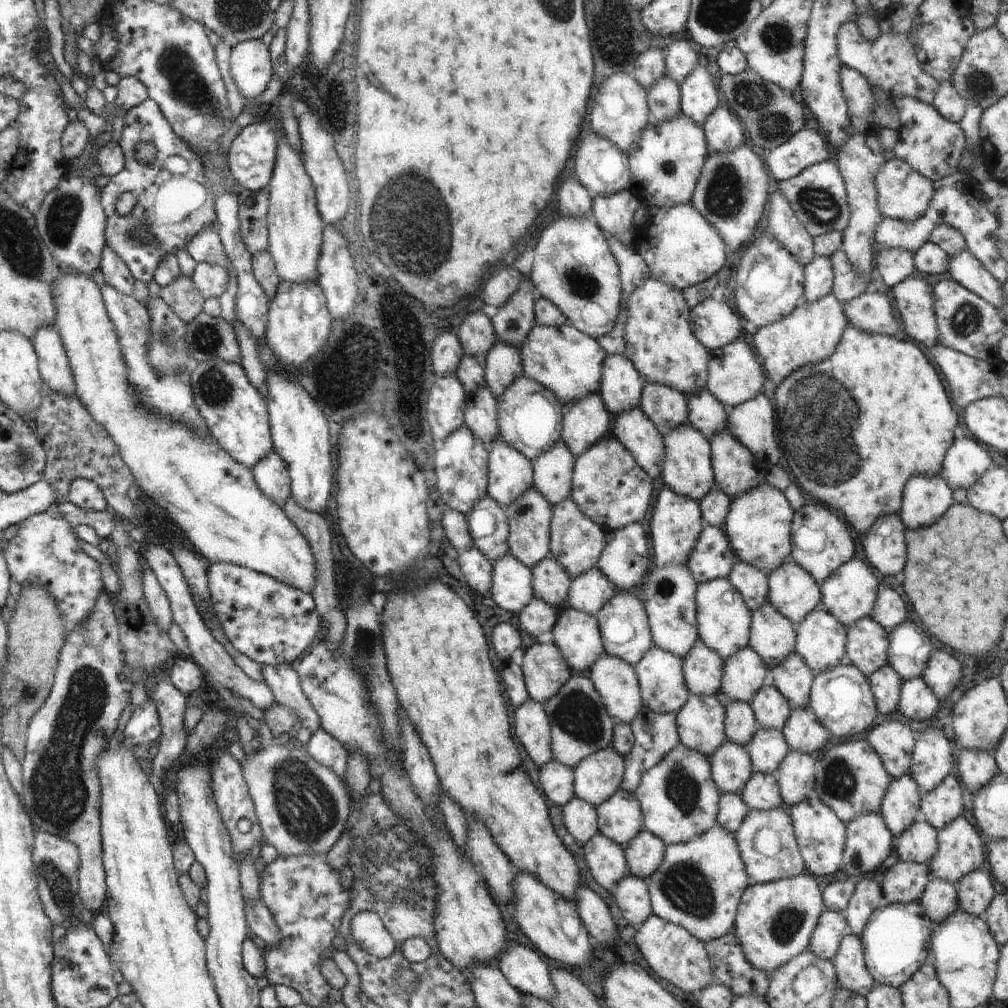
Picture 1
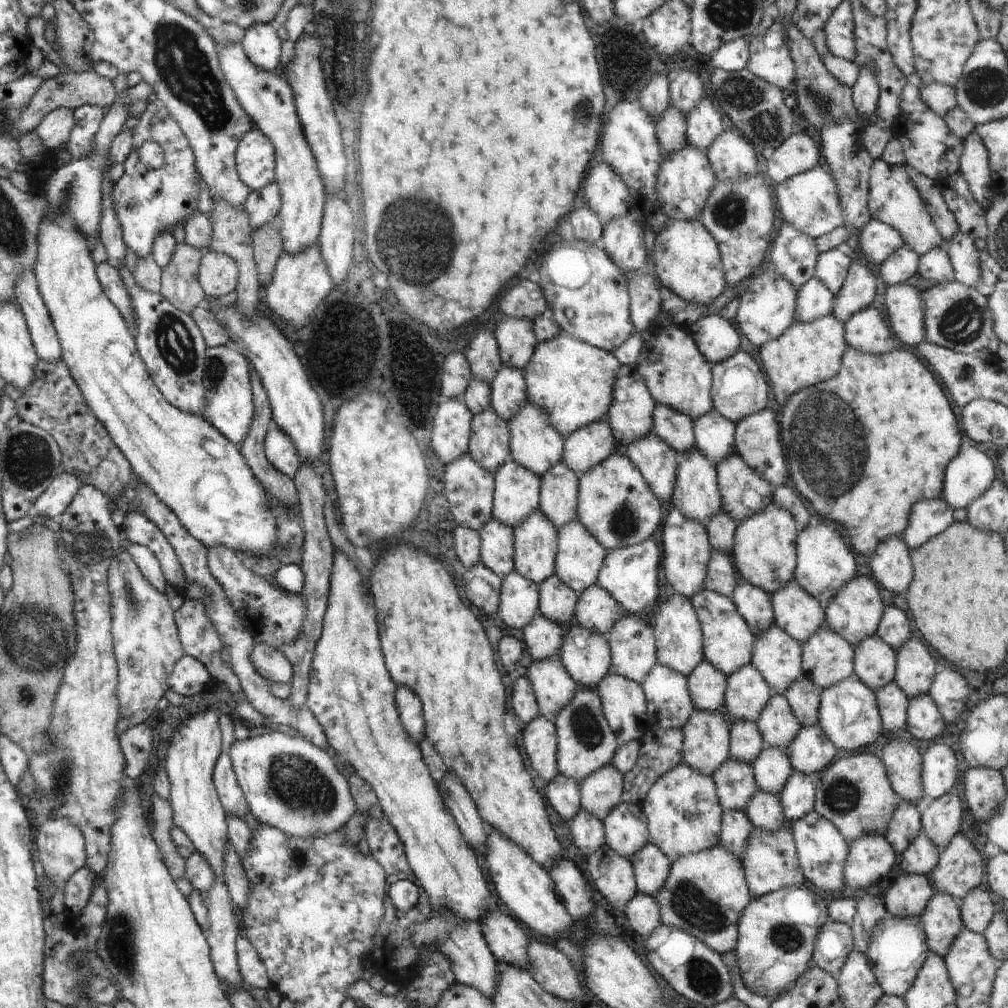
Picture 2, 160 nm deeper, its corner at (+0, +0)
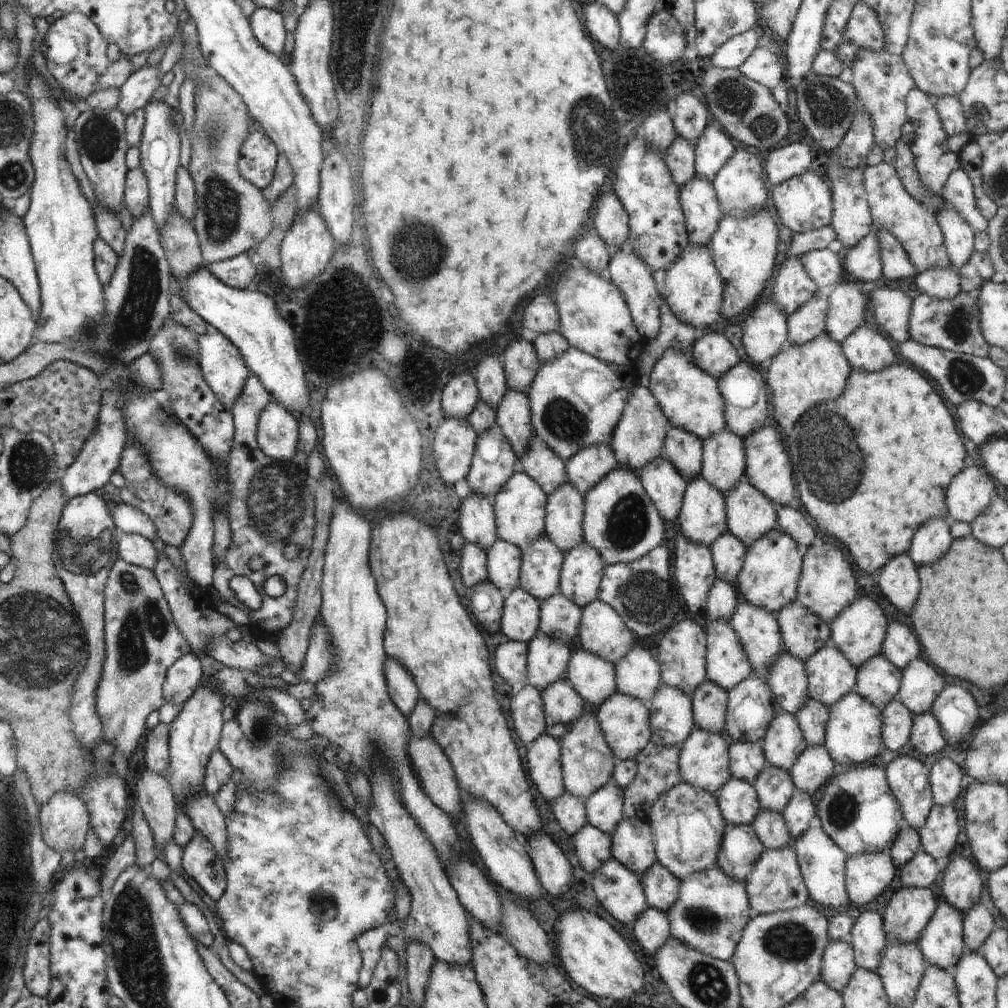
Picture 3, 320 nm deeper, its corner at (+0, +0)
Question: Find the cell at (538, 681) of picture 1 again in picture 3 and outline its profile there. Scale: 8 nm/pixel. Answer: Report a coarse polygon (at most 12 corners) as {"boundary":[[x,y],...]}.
{"boundary":[[567,680],[539,692],[544,732],[559,740],[584,702]]}

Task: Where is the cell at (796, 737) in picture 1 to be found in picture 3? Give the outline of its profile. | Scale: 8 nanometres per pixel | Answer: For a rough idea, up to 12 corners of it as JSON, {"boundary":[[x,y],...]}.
{"boundary":[[823,745],[806,746],[789,767],[797,790],[811,795],[831,778]]}

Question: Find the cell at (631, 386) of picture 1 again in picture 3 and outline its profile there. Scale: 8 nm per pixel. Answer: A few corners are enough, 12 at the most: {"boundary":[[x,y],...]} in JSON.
{"boundary":[[635,383],[608,444],[636,473],[659,457],[667,422]]}

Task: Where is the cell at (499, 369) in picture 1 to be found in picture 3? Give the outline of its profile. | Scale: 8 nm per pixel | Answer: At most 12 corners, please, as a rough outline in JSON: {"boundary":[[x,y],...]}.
{"boundary":[[508,389],[495,422],[520,457],[532,437],[528,398]]}

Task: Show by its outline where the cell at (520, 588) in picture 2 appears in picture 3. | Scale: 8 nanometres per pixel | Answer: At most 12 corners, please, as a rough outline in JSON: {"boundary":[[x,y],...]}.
{"boundary":[[517,587],[504,596],[500,632],[527,644],[538,630],[536,598]]}

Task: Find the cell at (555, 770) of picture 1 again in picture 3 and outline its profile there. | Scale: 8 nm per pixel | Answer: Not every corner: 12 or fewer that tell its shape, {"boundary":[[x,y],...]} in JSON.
{"boundary":[[565,790],[549,808],[573,836],[586,823],[584,802]]}

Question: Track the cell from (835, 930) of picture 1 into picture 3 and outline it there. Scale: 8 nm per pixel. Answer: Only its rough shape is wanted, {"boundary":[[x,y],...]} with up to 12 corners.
{"boundary":[[847,940],[829,941],[818,979],[841,994],[855,969]]}

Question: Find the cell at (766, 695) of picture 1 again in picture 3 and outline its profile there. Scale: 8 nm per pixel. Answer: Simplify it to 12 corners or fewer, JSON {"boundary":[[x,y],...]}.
{"boundary":[[783,711],[759,745],[786,773],[806,747],[796,717]]}

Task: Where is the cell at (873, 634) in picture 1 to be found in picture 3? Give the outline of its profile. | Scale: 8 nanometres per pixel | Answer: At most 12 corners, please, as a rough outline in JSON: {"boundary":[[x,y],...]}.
{"boundary":[[879,654],[856,670],[853,692],[880,711],[894,700],[900,670]]}

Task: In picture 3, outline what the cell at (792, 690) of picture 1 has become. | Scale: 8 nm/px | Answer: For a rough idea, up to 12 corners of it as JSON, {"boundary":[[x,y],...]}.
{"boundary":[[807,698],[794,716],[806,746],[822,745],[828,708]]}

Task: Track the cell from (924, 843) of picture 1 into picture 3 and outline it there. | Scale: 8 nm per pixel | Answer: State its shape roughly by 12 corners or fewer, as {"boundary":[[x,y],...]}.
{"boundary":[[919,849],[899,872],[902,887],[927,889],[934,858]]}

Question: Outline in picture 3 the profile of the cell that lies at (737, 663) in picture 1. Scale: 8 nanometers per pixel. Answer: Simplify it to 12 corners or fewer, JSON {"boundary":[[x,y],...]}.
{"boundary":[[767,682],[726,692],[724,731],[759,744],[781,711]]}

